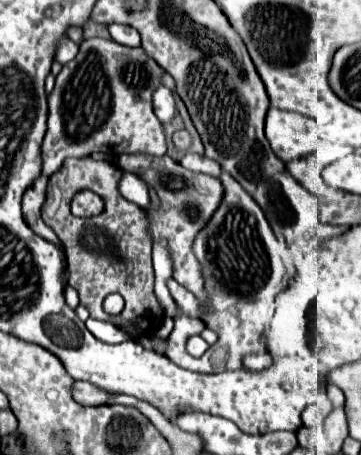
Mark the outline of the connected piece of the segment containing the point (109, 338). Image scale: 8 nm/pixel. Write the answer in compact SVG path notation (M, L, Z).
M88 319L86 321L86 327L88 331L100 339L100 341L106 341L108 344L118 344L122 341L131 339L129 335L126 335L124 331L114 327L112 323L104 323L104 321L96 321L96 319Z

